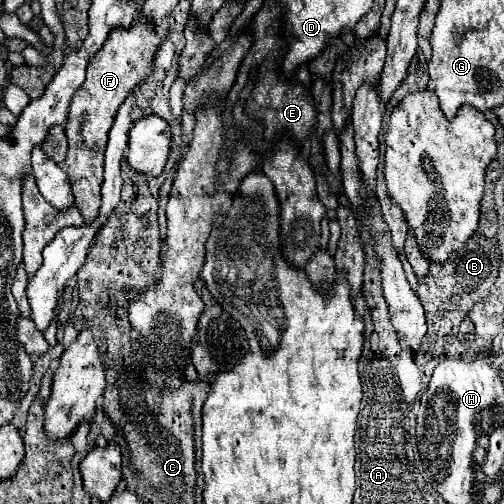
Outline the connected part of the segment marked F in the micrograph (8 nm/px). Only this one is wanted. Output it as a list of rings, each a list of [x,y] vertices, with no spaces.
[[[136,19],[130,29],[116,29],[106,39],[104,47],[90,59],[86,81],[74,93],[68,121],[64,125],[68,137],[66,173],[74,193],[74,203],[80,209],[84,223],[92,223],[100,211],[100,183],[104,169],[104,147],[108,131],[114,123],[114,115],[122,101],[132,93],[152,71],[152,55],[160,47],[162,39],[156,35],[154,27],[144,19]]]

